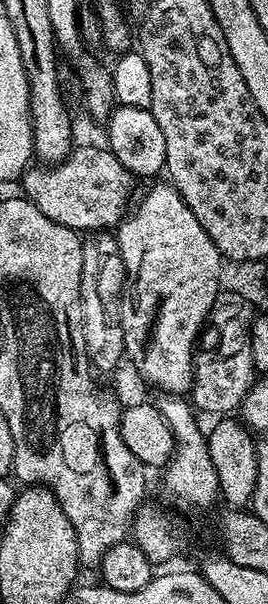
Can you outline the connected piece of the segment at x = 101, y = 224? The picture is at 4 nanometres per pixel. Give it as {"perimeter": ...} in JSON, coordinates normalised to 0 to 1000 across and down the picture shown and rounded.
{"perimeter":[[[306,240],[265,247],[254,258],[213,270],[142,270],[97,281],[75,301],[78,318],[179,363],[224,369],[239,376],[280,382],[410,382],[455,368],[459,359],[474,358],[485,333],[485,300],[489,286],[433,263],[433,257],[410,253],[407,245],[366,240]]]}

